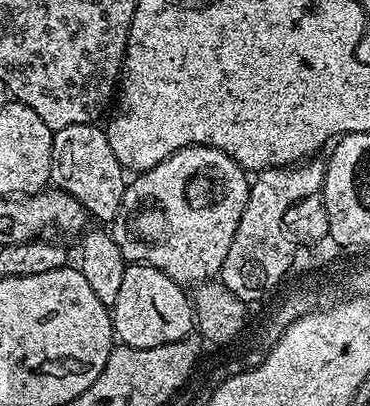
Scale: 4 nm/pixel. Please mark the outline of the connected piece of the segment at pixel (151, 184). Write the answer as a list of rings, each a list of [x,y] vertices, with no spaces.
[[[184,146],[167,156],[167,160],[155,164],[155,168],[142,170],[134,178],[137,179],[126,185],[123,204],[119,204],[119,212],[111,223],[113,239],[119,244],[126,263],[159,268],[159,272],[186,288],[216,279],[223,260],[227,260],[227,248],[235,240],[235,228],[239,228],[239,216],[243,216],[247,204],[250,175],[219,148]]]

